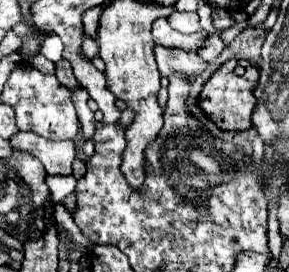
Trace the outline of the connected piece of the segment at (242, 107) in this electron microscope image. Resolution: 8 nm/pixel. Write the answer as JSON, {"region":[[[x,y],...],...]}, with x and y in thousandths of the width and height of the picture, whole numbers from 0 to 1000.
{"region":[[[785,224],[709,313],[689,386],[696,401],[772,474],[772,482],[848,482],[875,467],[869,415],[889,386],[889,364],[875,357],[875,327],[889,320],[896,254],[869,224]]]}

